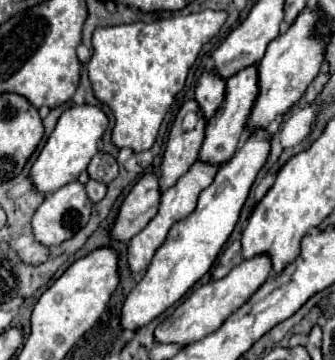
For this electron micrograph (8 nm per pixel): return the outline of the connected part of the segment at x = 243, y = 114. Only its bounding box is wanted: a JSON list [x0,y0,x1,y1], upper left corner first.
[200,66,258,164]

